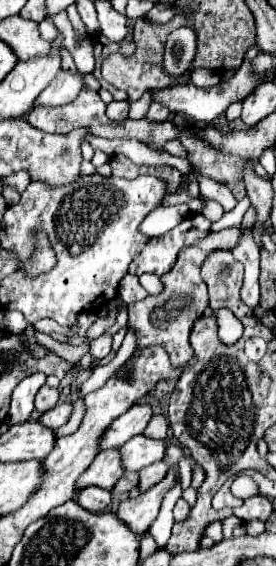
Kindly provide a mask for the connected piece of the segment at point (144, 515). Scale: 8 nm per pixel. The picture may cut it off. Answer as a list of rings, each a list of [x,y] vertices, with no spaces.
[[[172,467],[158,485],[140,493],[136,499],[124,499],[118,507],[118,519],[126,521],[136,533],[146,531],[158,517],[164,495],[174,485],[176,485],[176,467]]]

